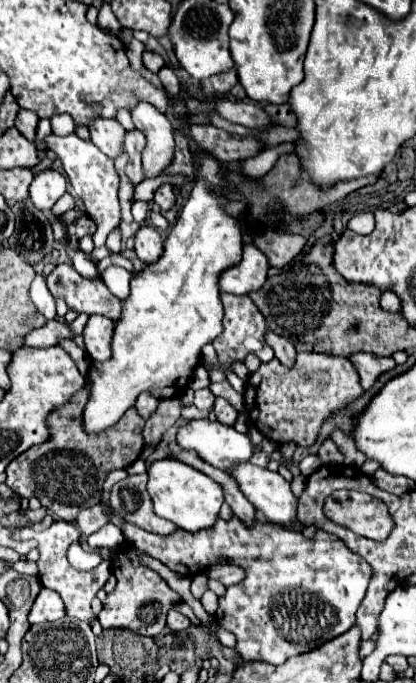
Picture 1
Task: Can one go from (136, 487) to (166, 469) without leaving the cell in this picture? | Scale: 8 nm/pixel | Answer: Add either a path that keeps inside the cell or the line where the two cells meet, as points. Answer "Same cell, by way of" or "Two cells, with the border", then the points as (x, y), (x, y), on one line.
Two cells, with the border (147, 474), (146, 489), (152, 498), (156, 515), (162, 519), (172, 521), (179, 528)

